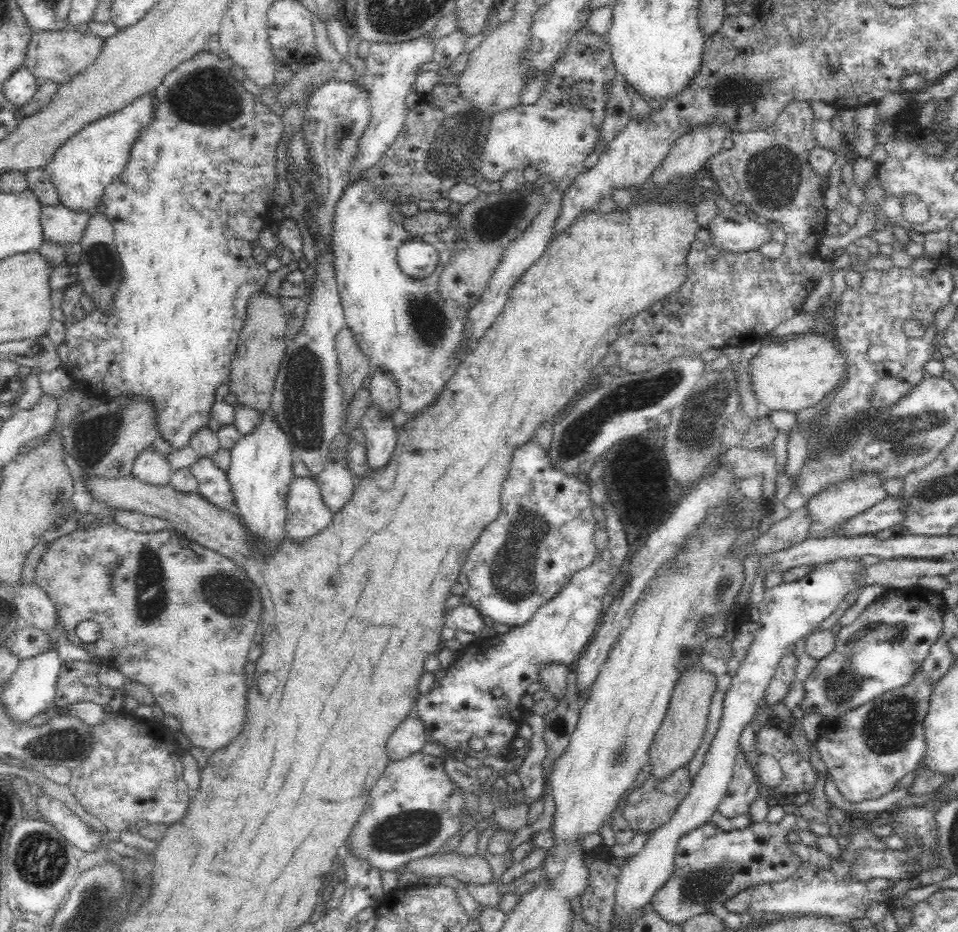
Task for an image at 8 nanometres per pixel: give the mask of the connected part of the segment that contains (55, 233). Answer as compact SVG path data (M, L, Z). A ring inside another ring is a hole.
M60 203L55 206L41 204L42 238L62 246L78 243L91 214L92 211L74 212Z

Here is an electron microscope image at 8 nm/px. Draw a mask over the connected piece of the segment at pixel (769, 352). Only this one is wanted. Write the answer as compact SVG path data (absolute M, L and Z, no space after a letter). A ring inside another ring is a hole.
M819 329L778 342L763 343L758 354L749 360L746 370L751 392L761 410L797 413L818 404L823 396L836 388L846 370L847 360L837 347L837 341Z

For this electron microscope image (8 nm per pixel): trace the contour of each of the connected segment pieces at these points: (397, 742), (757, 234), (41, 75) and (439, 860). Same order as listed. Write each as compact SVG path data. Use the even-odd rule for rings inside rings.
M412 711L387 740L388 760L397 761L420 752L428 740L420 717Z
M735 209L720 211L707 228L714 236L713 249L725 252L758 251L773 236L771 227L741 216Z
M66 28L62 30L33 30L25 56L24 65L32 72L32 75L39 81L51 81L59 86L64 83L70 83L83 69L94 64L100 50L104 46L102 37L92 34L89 30L85 33L77 31L75 28Z
M456 850L409 860L405 863L404 870L406 869L418 877L454 876L472 885L488 884L492 880L492 870L485 857L477 853L465 856Z

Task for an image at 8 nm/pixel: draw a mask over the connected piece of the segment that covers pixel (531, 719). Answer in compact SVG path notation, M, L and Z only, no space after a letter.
M524 709L524 722L531 726L532 736L530 739L531 749L518 768L514 771L523 782L524 795L533 799L542 793L542 760L547 755L547 746L543 739L544 717L534 714L530 709Z

